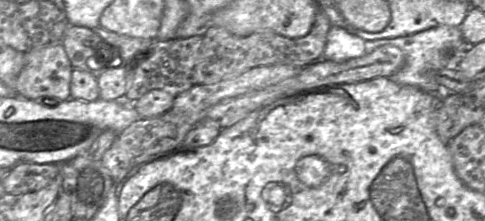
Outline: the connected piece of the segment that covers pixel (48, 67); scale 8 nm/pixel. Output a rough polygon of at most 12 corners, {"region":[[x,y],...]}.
{"region":[[61,43],[24,53],[16,96],[69,100]]}

